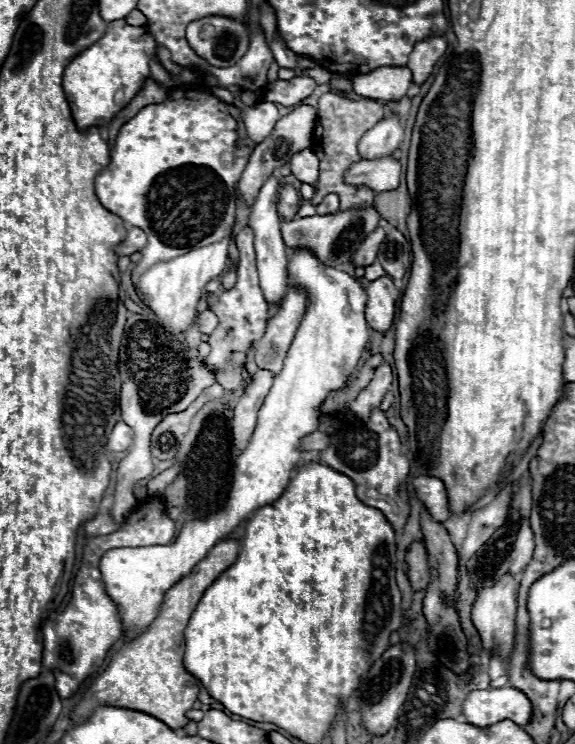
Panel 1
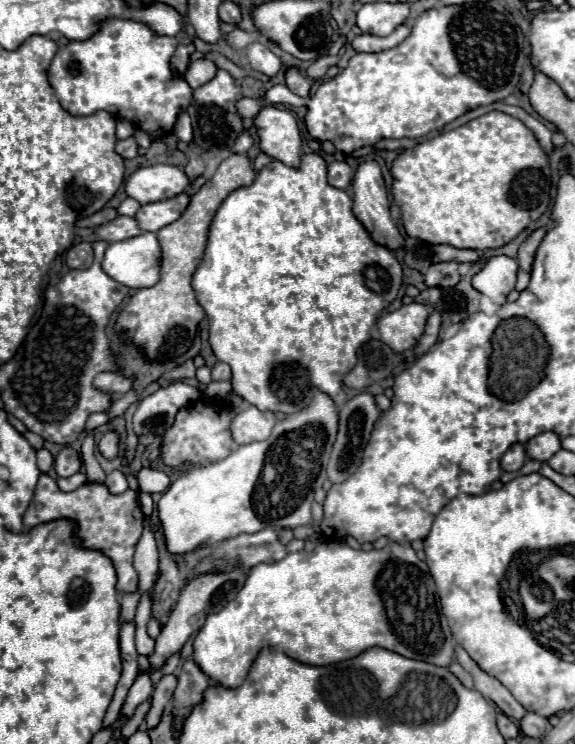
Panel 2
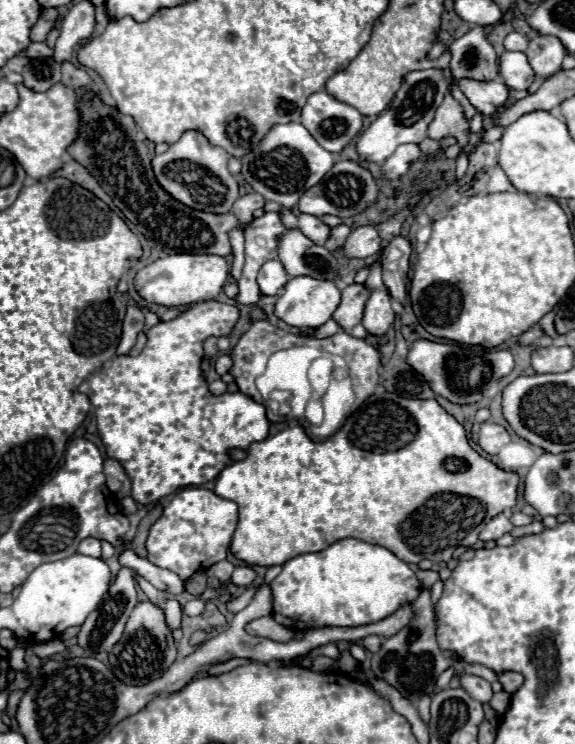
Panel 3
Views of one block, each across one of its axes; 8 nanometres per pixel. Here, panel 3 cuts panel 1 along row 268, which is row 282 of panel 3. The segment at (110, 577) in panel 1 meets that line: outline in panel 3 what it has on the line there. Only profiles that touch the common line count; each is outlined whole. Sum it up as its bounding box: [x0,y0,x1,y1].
[276,276,340,328]

